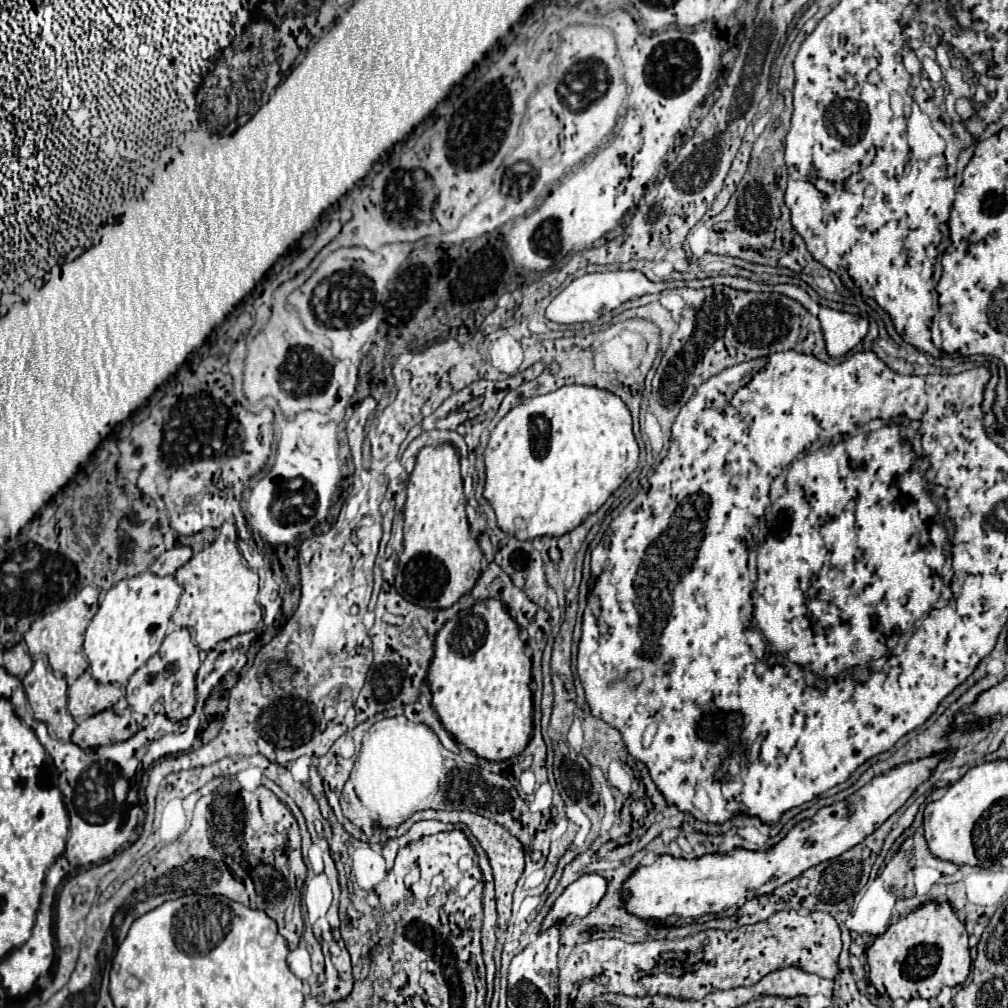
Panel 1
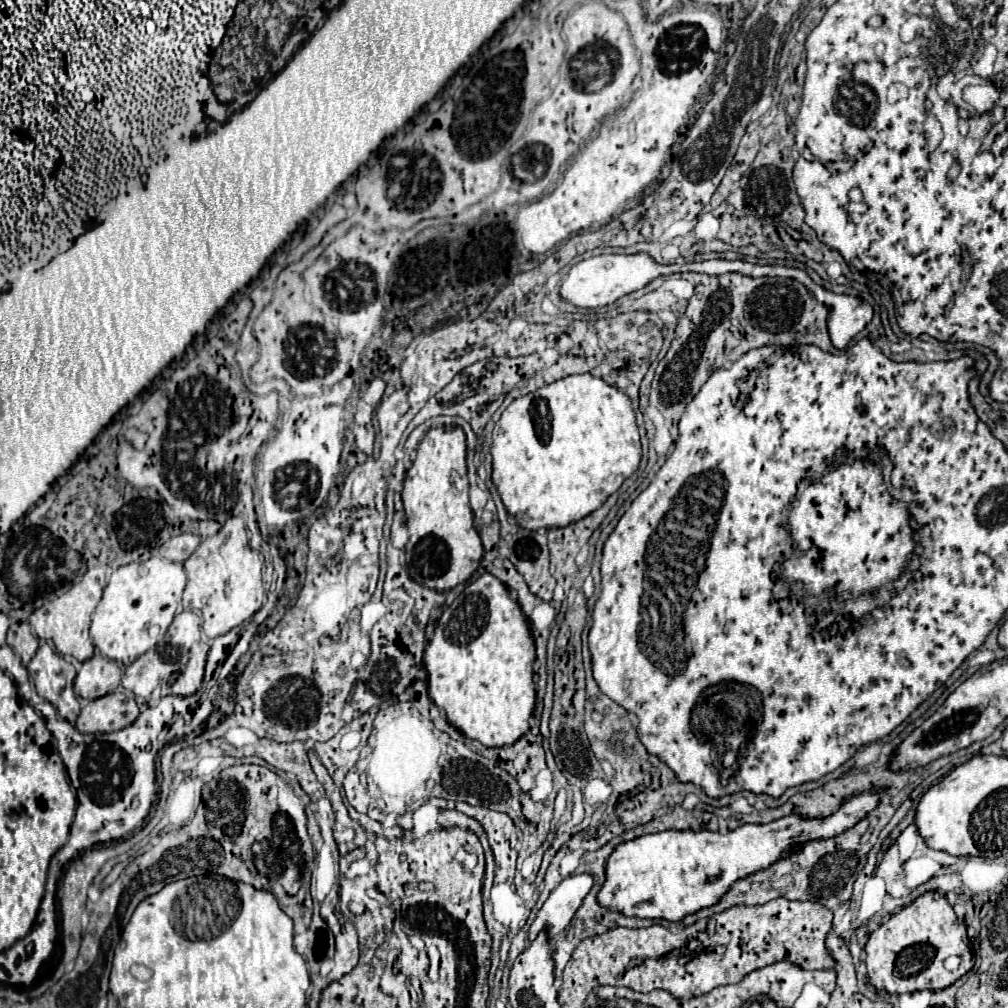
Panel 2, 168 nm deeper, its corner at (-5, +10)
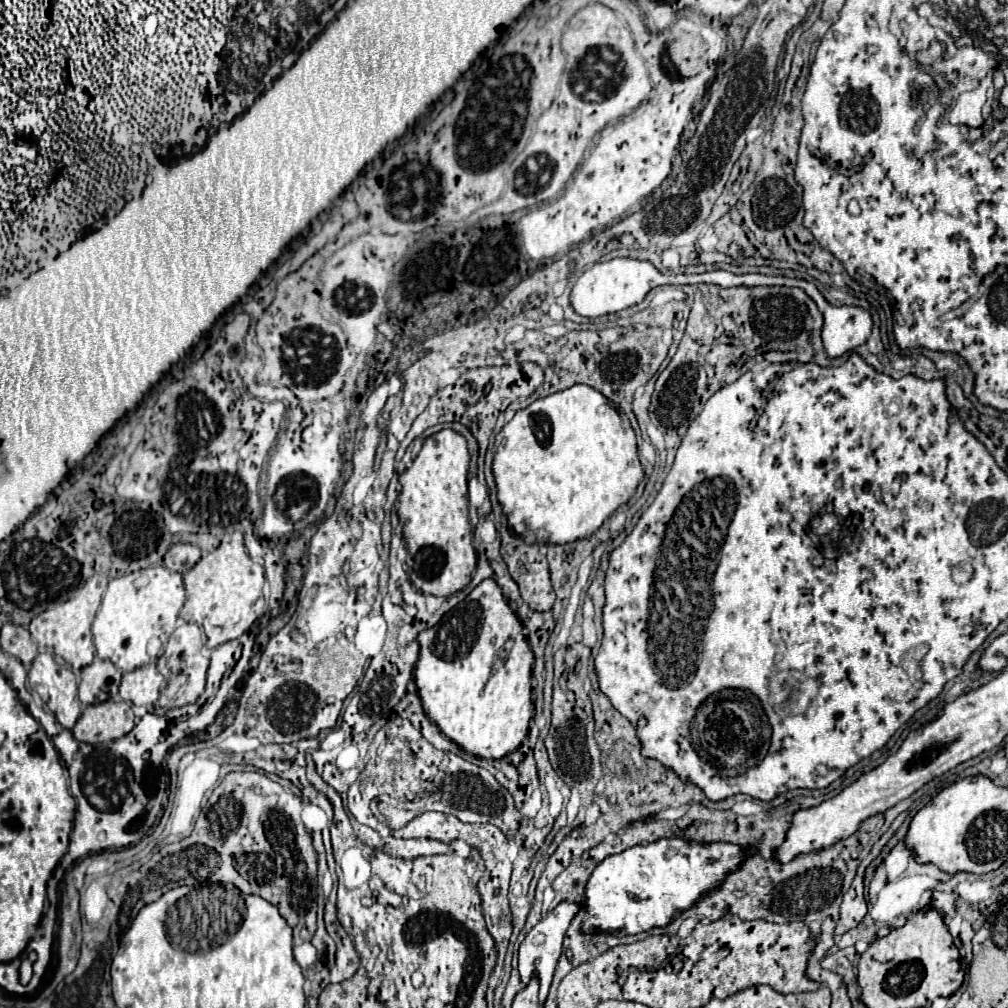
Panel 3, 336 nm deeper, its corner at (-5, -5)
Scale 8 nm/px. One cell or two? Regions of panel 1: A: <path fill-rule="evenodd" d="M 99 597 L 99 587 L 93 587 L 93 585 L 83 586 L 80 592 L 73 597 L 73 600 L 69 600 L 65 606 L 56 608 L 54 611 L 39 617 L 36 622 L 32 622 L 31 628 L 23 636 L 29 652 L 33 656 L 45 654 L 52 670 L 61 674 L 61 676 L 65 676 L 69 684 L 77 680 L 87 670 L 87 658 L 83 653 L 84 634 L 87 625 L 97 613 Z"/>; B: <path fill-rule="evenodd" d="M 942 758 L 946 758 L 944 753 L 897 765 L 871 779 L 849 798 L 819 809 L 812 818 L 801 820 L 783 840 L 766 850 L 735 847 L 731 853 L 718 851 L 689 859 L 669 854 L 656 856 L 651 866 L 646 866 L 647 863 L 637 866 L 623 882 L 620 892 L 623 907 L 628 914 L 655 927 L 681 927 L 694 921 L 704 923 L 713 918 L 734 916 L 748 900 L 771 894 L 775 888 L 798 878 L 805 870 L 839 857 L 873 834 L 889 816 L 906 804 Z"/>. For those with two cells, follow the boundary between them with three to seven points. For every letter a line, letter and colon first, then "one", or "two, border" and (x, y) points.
A: one
B: one

